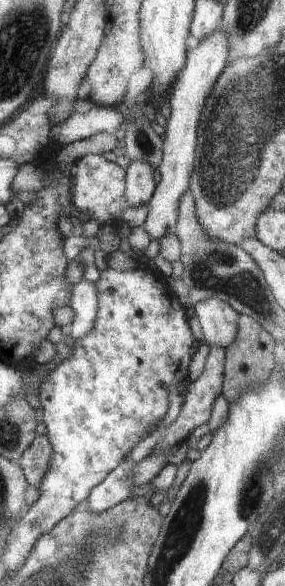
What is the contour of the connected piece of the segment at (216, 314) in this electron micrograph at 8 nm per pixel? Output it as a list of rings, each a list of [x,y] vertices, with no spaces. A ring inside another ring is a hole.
[[[206,298],[193,312],[202,330],[203,342],[209,347],[228,348],[238,330],[238,312],[220,298]]]

